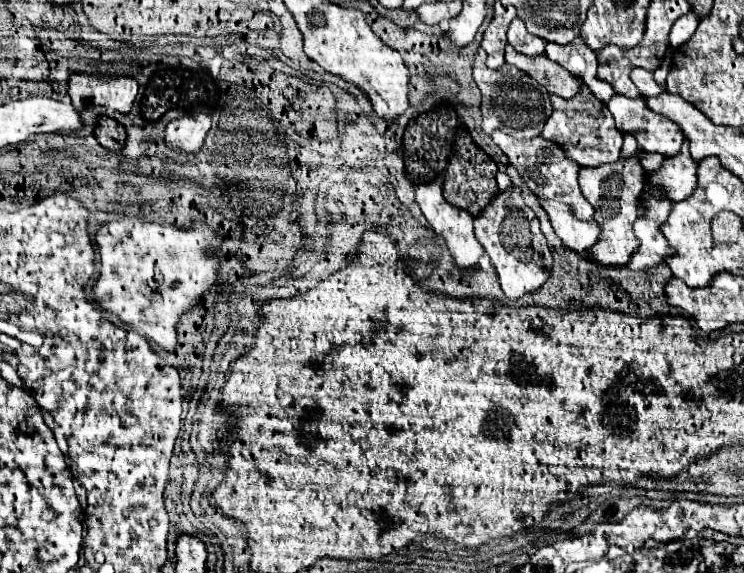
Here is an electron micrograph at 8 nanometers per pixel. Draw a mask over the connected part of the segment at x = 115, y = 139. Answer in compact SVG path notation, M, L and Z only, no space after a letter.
M101 115L95 125L95 139L109 151L119 151L125 143L125 127L115 119Z

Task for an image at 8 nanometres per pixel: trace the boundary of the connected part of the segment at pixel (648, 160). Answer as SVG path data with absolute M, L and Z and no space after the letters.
M641 153L641 165L643 165L643 169L645 171L655 171L655 169L661 169L663 165L661 163L665 163L665 159L667 157L663 157L663 155L657 155L657 153Z

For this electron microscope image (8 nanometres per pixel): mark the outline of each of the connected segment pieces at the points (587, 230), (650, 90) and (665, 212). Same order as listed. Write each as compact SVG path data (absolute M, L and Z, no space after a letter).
M541 199L543 209L549 215L549 221L563 241L565 247L577 251L581 257L589 257L589 249L597 243L601 235L601 225L591 219L591 221L581 221L577 219L569 207L563 203L547 203Z
M635 67L635 69L631 71L631 81L635 83L635 87L637 87L645 97L655 97L655 95L659 95L659 91L661 91L661 89L657 87L655 79L653 79L653 73L647 71L647 69Z
M647 183L641 199L639 199L639 217L635 221L635 235L641 241L639 249L627 261L629 271L647 271L675 255L675 249L667 243L661 225L667 221L673 201L665 195L651 195L651 185Z

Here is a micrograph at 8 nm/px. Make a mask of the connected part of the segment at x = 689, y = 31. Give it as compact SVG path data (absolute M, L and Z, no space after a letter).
M691 9L687 15L679 17L673 27L671 27L671 33L669 33L669 43L673 49L681 47L697 29L697 23L699 23L699 17L695 15L695 11Z

